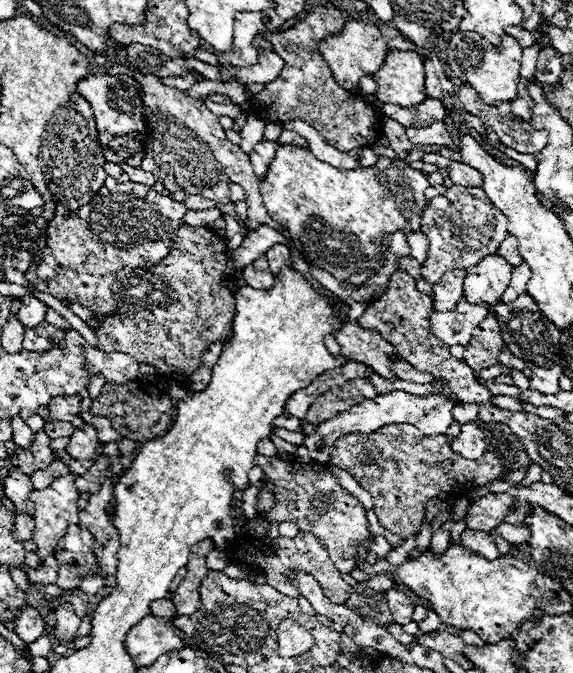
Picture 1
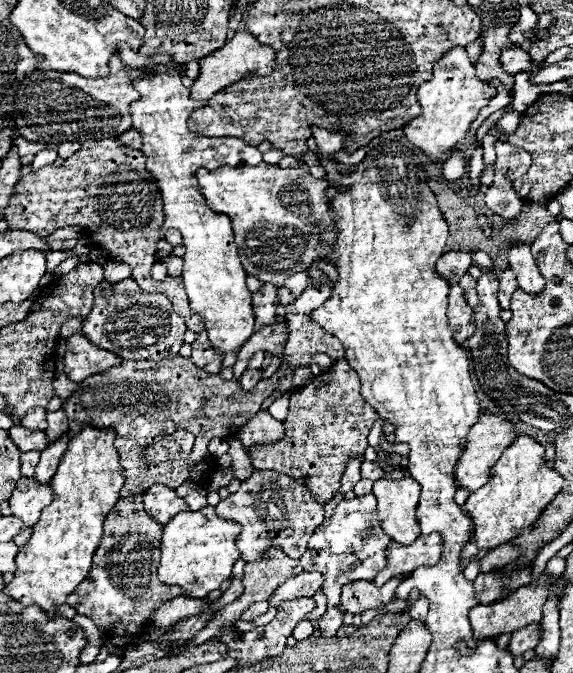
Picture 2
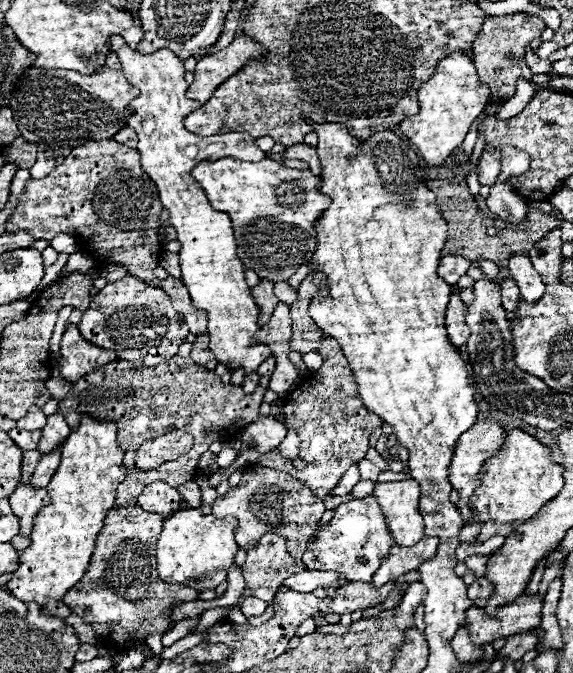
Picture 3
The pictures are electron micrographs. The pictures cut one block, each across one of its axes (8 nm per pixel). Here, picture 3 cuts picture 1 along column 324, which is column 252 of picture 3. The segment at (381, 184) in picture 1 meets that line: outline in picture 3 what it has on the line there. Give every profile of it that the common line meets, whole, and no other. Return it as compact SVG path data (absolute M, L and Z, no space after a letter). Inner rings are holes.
M222 158L216 162L200 162L192 170L192 176L204 188L212 208L230 214L244 268L276 284L288 280L298 266L310 262L318 244L314 224L328 208L326 196L320 192L320 178L310 170L284 168L280 162L268 158L260 162Z

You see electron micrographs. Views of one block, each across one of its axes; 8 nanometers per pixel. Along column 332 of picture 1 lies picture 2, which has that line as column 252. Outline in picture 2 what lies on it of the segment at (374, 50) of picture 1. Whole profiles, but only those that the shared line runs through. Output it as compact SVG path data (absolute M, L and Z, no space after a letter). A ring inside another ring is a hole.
M240 30L220 50L216 50L216 52L208 54L204 60L200 60L200 76L192 86L192 98L210 100L216 92L224 90L224 88L232 86L234 82L240 82L252 74L254 76L272 74L274 66L276 66L276 52L270 46L254 40L254 36L248 30Z

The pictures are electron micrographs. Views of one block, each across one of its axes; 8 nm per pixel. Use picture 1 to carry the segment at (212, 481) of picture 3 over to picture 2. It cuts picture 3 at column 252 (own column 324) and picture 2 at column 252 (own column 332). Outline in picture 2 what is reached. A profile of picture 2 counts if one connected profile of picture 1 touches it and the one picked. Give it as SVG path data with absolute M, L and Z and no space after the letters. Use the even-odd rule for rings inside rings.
M260 410L254 418L250 418L238 438L242 440L244 448L250 448L252 444L268 444L268 442L278 442L284 438L284 426L280 420L274 420L268 410Z

